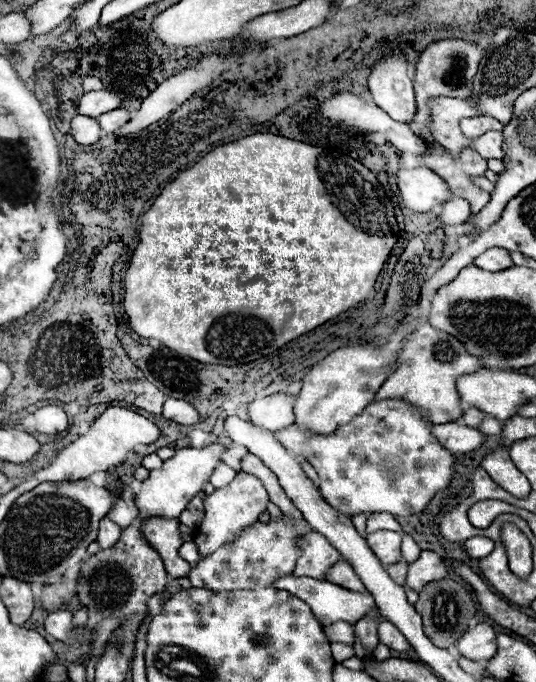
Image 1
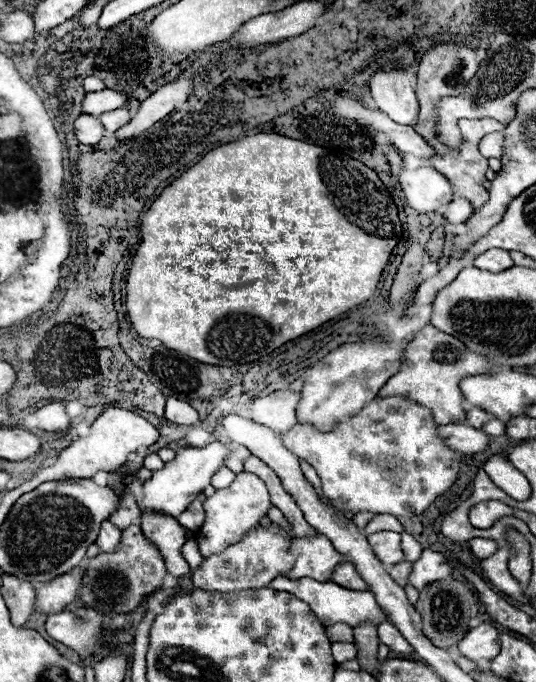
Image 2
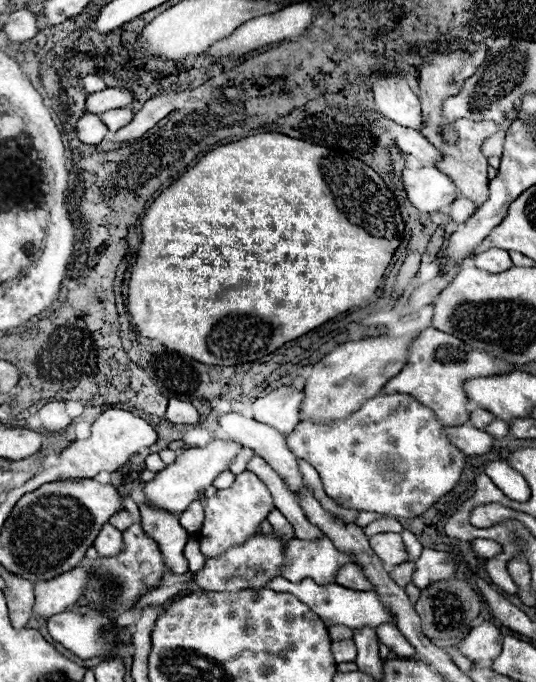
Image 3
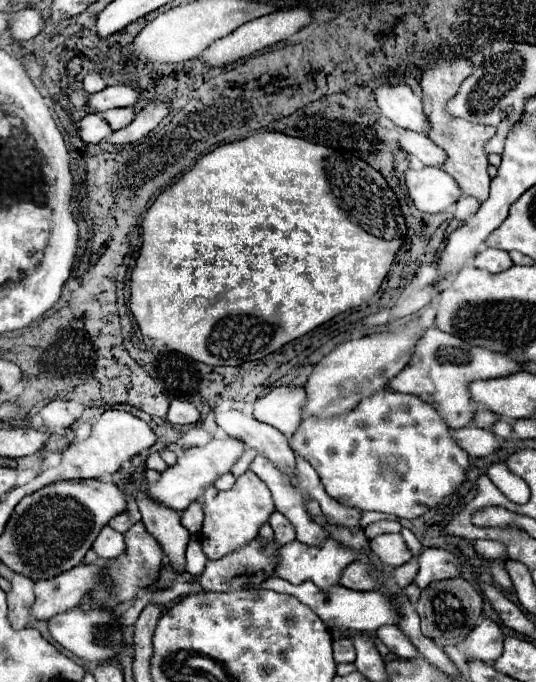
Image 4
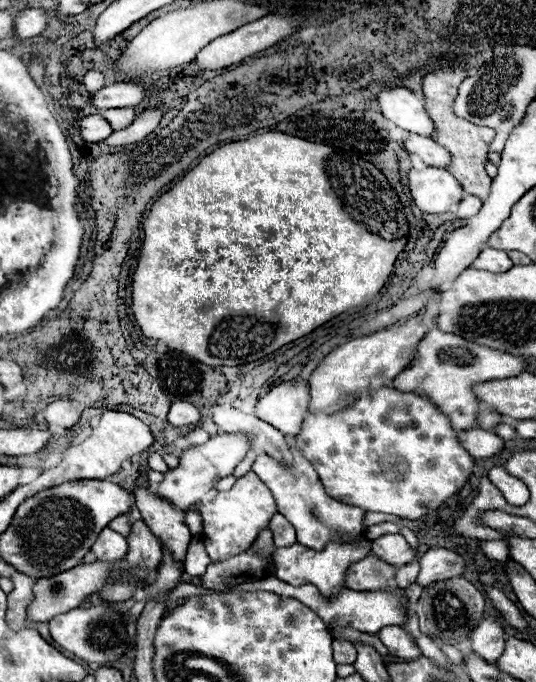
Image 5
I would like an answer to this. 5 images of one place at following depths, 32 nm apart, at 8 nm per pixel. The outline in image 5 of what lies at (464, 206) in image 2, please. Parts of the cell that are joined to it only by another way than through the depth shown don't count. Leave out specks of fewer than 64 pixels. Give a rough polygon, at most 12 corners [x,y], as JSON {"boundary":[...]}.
{"boundary":[[466,194],[456,216],[470,218],[482,208],[482,200]]}

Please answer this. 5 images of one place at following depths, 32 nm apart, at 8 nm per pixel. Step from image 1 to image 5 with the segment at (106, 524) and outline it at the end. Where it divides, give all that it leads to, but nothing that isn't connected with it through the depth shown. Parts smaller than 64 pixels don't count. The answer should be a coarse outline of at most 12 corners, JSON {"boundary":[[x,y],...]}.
{"boundary":[[104,528],[92,546],[98,560],[122,560],[128,542]]}

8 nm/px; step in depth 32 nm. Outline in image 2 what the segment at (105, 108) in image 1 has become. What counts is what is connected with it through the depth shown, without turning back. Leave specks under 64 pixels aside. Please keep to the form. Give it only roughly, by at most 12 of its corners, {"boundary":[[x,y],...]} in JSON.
{"boundary":[[104,88],[88,92],[82,104],[84,114],[124,108],[128,94]]}

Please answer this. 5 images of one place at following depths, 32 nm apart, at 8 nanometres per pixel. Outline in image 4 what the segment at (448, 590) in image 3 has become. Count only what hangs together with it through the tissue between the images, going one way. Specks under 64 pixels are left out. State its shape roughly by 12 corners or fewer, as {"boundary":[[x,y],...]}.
{"boundary":[[464,578],[432,582],[416,602],[422,632],[462,642],[484,610]]}

